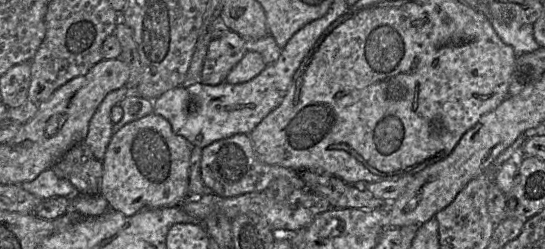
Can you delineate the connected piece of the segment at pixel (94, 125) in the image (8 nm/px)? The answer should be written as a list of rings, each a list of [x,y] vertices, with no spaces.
[[[127,87],[108,93],[89,122],[88,134],[84,143],[90,148],[95,159],[103,161],[107,146],[113,135],[111,109],[127,94]]]

